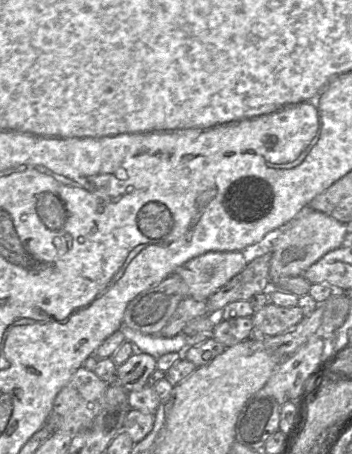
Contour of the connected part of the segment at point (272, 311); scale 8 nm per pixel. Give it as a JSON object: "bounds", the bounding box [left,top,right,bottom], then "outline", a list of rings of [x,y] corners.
{"bounds":[253,302,303,336],"outline":[[[271,302],[254,312],[253,336],[275,336],[295,327],[303,318],[300,307],[281,307]]]}

